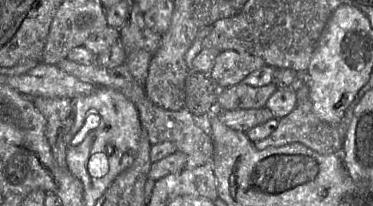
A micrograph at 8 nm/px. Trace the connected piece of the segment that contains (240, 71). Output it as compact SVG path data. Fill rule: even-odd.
M225 50L216 56L208 75L220 89L223 89L242 83L246 76L263 66L267 65L260 57Z

